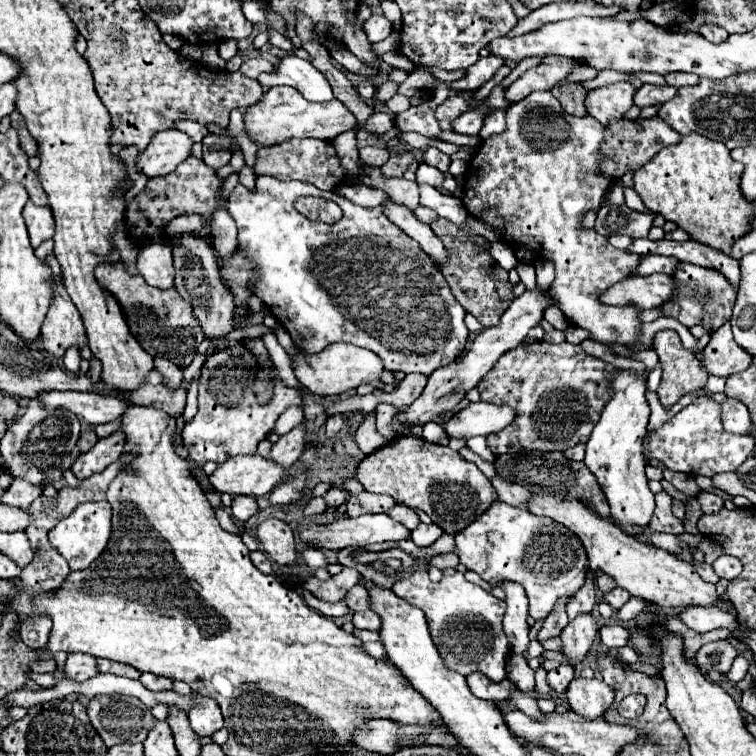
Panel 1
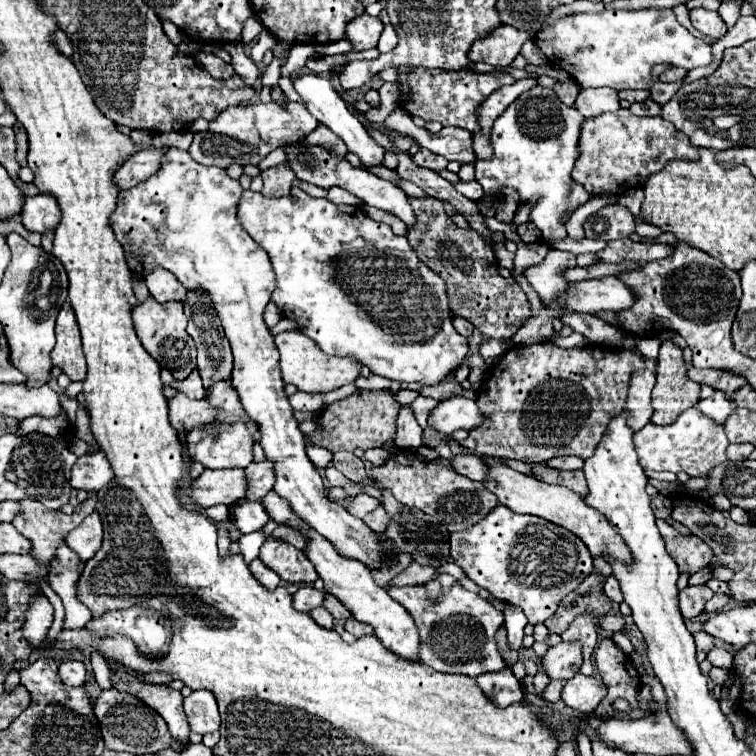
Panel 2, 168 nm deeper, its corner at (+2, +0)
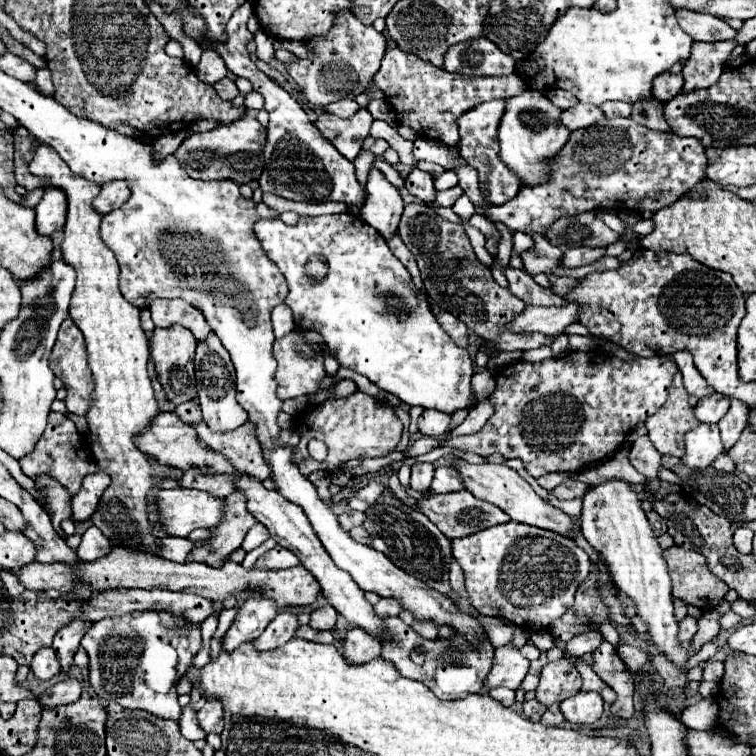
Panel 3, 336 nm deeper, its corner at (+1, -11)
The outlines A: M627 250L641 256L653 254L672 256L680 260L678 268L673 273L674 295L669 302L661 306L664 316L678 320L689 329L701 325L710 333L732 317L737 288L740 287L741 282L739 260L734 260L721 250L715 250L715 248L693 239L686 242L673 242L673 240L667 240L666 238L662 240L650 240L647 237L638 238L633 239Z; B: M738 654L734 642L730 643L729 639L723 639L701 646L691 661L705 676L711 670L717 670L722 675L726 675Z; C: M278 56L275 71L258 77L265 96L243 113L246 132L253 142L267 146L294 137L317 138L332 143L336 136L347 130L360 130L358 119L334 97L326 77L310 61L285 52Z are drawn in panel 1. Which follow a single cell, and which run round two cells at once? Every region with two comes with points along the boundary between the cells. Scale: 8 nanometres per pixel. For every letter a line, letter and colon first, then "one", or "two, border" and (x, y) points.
A: two, border (680, 261), (715, 269), (736, 289)
B: one
C: two, border (265, 91), (273, 85), (285, 84), (293, 87), (310, 101), (326, 101), (334, 98)

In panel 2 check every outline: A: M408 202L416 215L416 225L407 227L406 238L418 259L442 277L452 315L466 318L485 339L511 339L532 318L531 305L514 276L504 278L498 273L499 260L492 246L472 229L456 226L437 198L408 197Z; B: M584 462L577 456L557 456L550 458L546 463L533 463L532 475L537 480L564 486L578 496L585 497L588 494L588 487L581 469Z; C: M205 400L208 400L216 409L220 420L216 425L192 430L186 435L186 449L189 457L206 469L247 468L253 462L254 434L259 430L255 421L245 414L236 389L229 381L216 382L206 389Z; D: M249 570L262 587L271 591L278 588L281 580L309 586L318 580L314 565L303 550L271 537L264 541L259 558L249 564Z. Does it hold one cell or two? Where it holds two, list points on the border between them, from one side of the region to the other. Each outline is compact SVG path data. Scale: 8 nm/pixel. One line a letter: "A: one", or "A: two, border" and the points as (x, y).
A: one
B: two, border (544, 465), (559, 470), (580, 469)
C: one
D: two, border (258, 559), (270, 568), (281, 579)

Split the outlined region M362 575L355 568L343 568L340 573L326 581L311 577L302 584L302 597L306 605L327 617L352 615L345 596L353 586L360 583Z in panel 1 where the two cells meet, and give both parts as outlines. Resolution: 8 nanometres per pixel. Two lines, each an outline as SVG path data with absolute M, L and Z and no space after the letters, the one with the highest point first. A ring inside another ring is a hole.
M343 568L340 573L332 576L326 581L311 577L302 584L303 589L309 590L311 594L325 602L339 602L345 599L348 591L360 583L362 575L355 568Z
M303 589L303 593L301 595L306 605L310 606L310 608L316 610L322 614L322 616L327 617L347 617L352 615L351 608L347 607L346 600L340 600L339 602L325 602L325 600L319 600L318 597L315 597L313 594L309 592L309 590Z

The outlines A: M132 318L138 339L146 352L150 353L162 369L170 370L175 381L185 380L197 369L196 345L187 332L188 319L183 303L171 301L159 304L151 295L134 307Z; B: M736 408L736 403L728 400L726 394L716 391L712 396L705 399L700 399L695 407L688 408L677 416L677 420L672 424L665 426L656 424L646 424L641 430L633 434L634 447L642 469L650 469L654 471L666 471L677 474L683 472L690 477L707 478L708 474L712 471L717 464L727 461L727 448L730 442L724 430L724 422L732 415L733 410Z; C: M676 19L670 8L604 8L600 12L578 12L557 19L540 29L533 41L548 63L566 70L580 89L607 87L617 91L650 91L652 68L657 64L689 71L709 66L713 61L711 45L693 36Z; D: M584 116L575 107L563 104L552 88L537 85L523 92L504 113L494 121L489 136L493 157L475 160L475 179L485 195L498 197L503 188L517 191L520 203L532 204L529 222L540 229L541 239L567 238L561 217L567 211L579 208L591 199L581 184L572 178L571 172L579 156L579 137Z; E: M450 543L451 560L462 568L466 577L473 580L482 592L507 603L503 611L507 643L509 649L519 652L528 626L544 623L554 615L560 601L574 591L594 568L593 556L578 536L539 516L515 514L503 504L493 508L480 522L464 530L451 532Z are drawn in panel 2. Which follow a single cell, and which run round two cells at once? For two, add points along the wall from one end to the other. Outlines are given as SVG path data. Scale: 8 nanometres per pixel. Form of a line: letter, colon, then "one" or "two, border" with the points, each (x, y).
A: one
B: two, border (695, 407), (709, 416), (722, 425)
C: one
D: one
E: two, border (507, 605), (517, 605), (523, 612), (529, 625)

